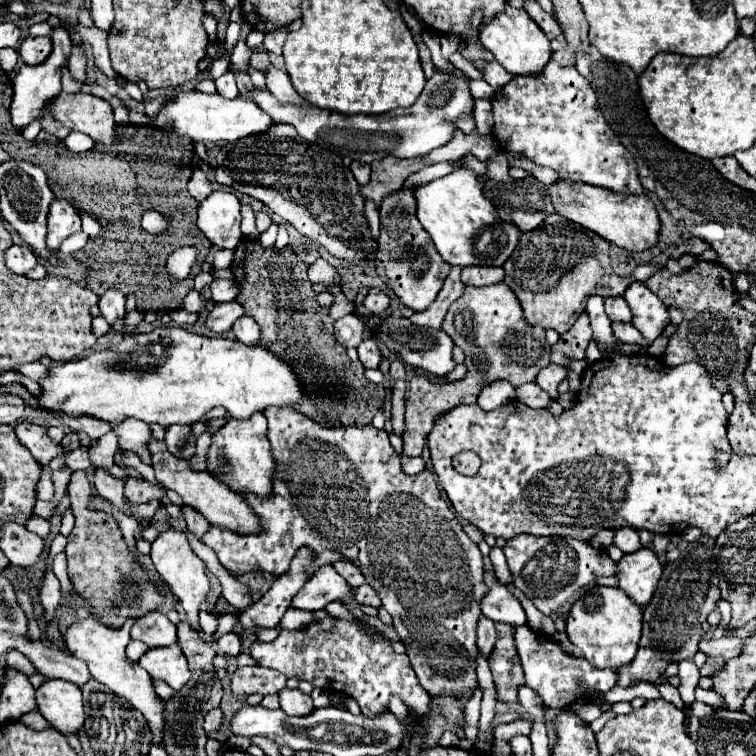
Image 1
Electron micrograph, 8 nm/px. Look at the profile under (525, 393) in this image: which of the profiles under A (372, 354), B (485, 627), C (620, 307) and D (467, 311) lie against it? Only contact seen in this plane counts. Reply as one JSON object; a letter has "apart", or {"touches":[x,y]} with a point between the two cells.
{"A":"apart","B":"apart","C":"apart","D":{"touches":[525,383]}}

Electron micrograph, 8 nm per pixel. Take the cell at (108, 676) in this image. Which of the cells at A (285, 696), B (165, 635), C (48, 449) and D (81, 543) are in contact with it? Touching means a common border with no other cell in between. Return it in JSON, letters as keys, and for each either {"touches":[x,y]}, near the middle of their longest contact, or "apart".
{"A":"apart","B":{"touches":[131,628]},"C":"apart","D":{"touches":[116,628]}}

